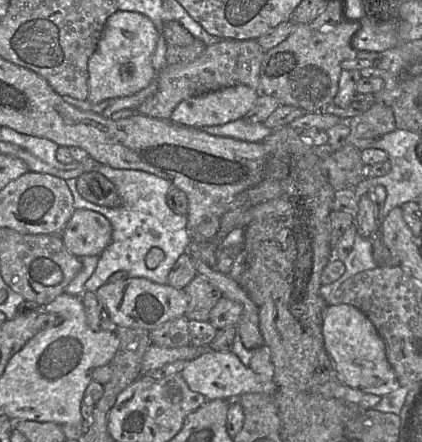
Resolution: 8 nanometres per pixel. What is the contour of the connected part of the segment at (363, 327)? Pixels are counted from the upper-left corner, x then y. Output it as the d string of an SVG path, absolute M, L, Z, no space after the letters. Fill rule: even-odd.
M350 304L328 305L323 320L323 338L326 351L344 385L378 396L389 394L400 387L386 357L382 338L370 319L356 307Z

